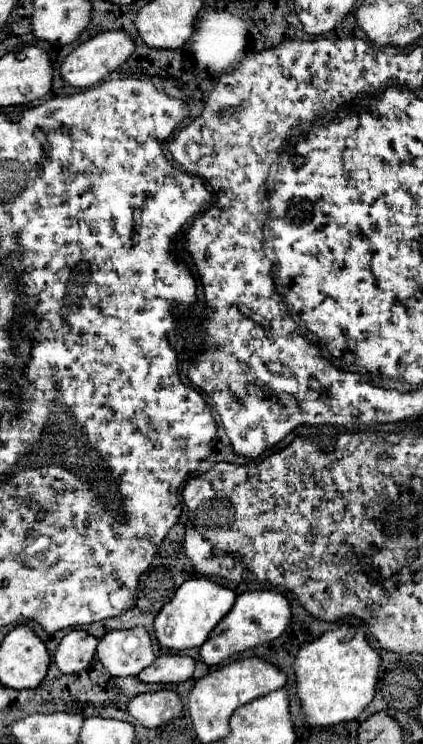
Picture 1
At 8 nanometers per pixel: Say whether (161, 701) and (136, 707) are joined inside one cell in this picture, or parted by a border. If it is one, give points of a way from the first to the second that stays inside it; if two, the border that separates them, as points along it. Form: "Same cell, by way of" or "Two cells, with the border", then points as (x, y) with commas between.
Same cell, by way of (139, 709)

